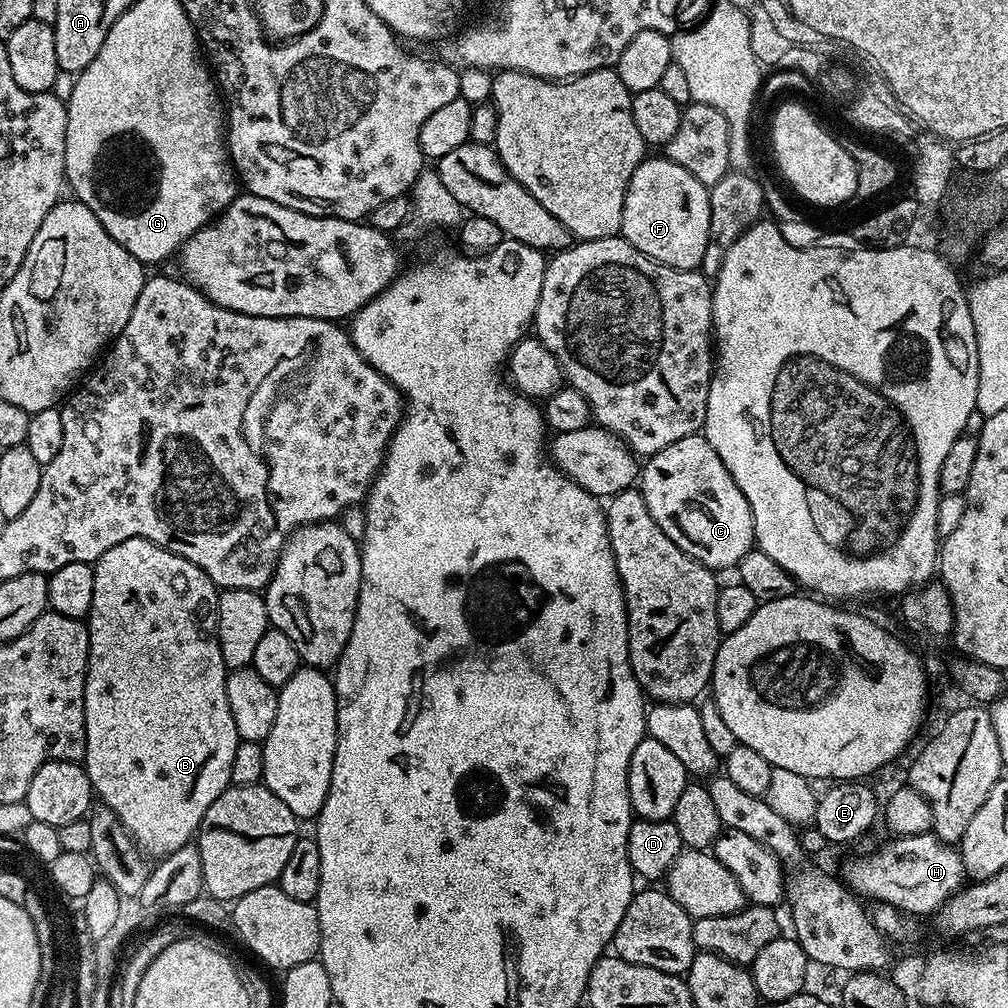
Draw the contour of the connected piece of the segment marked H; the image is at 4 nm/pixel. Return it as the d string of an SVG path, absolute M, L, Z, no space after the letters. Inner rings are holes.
M923 832L917 836L898 836L889 841L889 844L882 845L877 852L872 852L869 856L856 856L845 866L844 876L842 875L843 883L857 897L869 896L876 904L889 904L899 912L921 918L920 916L931 917L939 912L940 907L955 892L965 887L966 873L959 851L953 845L943 844L932 832Z

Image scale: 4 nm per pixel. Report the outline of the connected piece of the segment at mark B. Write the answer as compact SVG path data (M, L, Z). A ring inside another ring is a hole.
M126 538L126 542L118 542L118 546L110 546L110 550L106 550L106 554L102 554L102 558L96 561L94 565L94 602L90 606L86 623L88 626L88 673L86 674L86 682L84 683L84 721L86 722L86 750L82 767L88 773L90 782L92 783L92 791L98 797L99 803L106 805L110 810L114 810L114 814L122 822L122 826L135 840L137 848L149 857L163 858L174 850L178 850L184 844L189 843L200 830L200 823L206 814L206 810L210 810L210 806L214 806L217 797L221 796L225 790L232 784L232 775L230 774L230 766L234 766L234 750L238 750L240 745L240 735L238 734L238 726L234 726L234 714L230 714L230 698L226 698L226 682L228 681L229 669L224 666L222 658L222 650L220 649L220 640L216 637L216 602L218 599L218 589L216 583L211 580L198 566L194 566L194 562L186 562L186 558L182 558L178 554L174 554L170 550L166 550L162 546L158 546L154 542L150 542L146 538Z

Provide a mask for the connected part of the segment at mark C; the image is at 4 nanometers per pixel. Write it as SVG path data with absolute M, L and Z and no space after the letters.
M703 435L678 438L666 450L647 457L638 477L638 491L644 496L650 518L662 526L666 538L706 567L735 569L740 559L753 551L756 535L750 502Z

